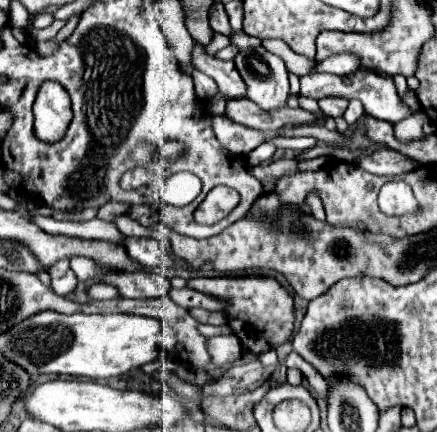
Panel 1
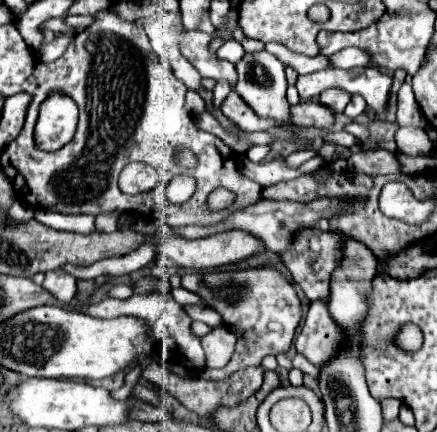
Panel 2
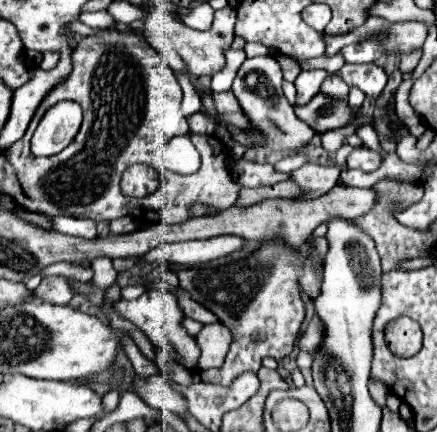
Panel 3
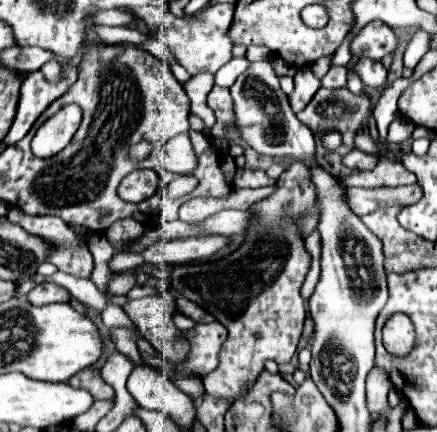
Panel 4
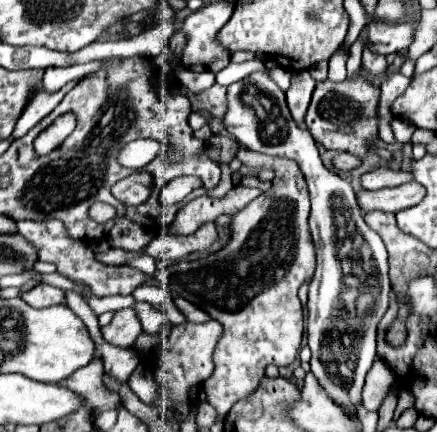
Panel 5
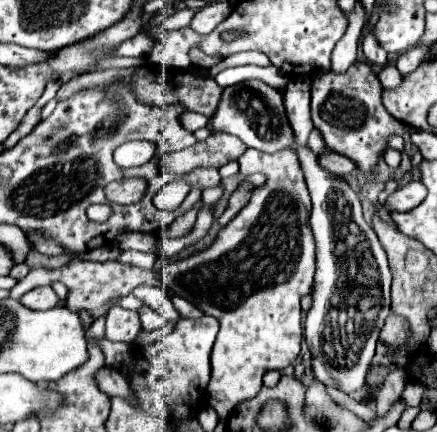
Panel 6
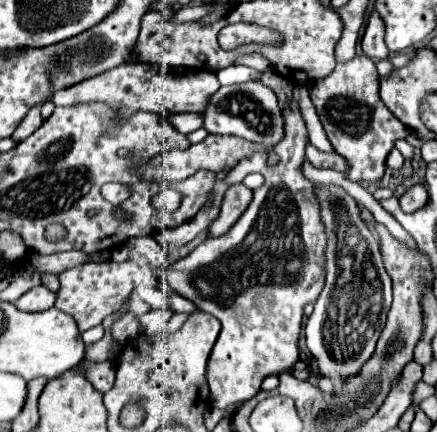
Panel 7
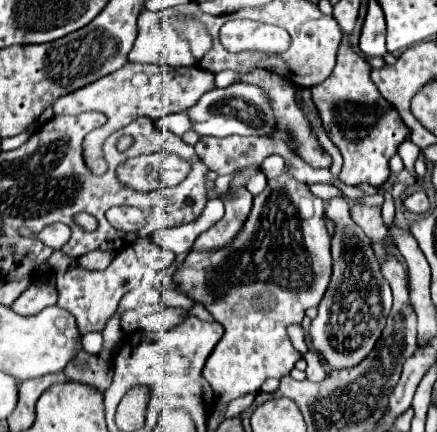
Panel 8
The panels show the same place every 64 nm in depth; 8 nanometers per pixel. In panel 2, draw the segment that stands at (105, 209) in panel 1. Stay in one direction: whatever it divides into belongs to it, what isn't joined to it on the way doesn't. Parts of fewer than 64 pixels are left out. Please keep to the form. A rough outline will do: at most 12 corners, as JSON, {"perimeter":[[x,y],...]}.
{"perimeter":[[121,213],[100,214],[95,227],[101,233],[118,229]]}

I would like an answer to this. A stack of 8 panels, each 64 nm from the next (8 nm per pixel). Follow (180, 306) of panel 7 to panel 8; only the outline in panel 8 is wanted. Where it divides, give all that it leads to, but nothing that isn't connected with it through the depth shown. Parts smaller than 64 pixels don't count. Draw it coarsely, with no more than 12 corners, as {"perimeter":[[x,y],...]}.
{"perimeter":[[164,288],[162,298],[168,306],[190,308],[192,300],[178,290]]}

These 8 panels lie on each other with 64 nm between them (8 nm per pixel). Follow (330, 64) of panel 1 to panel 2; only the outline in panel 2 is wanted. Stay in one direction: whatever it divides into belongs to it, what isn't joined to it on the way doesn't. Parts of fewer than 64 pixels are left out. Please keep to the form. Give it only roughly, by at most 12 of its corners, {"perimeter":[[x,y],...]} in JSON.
{"perimeter":[[344,48],[330,56],[334,68],[368,66],[368,52]]}

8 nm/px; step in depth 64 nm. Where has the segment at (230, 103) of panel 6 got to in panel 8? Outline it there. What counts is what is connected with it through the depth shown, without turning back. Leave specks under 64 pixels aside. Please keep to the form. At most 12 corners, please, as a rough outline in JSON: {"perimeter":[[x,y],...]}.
{"perimeter":[[252,84],[206,92],[188,108],[200,136],[276,132],[268,96]]}

